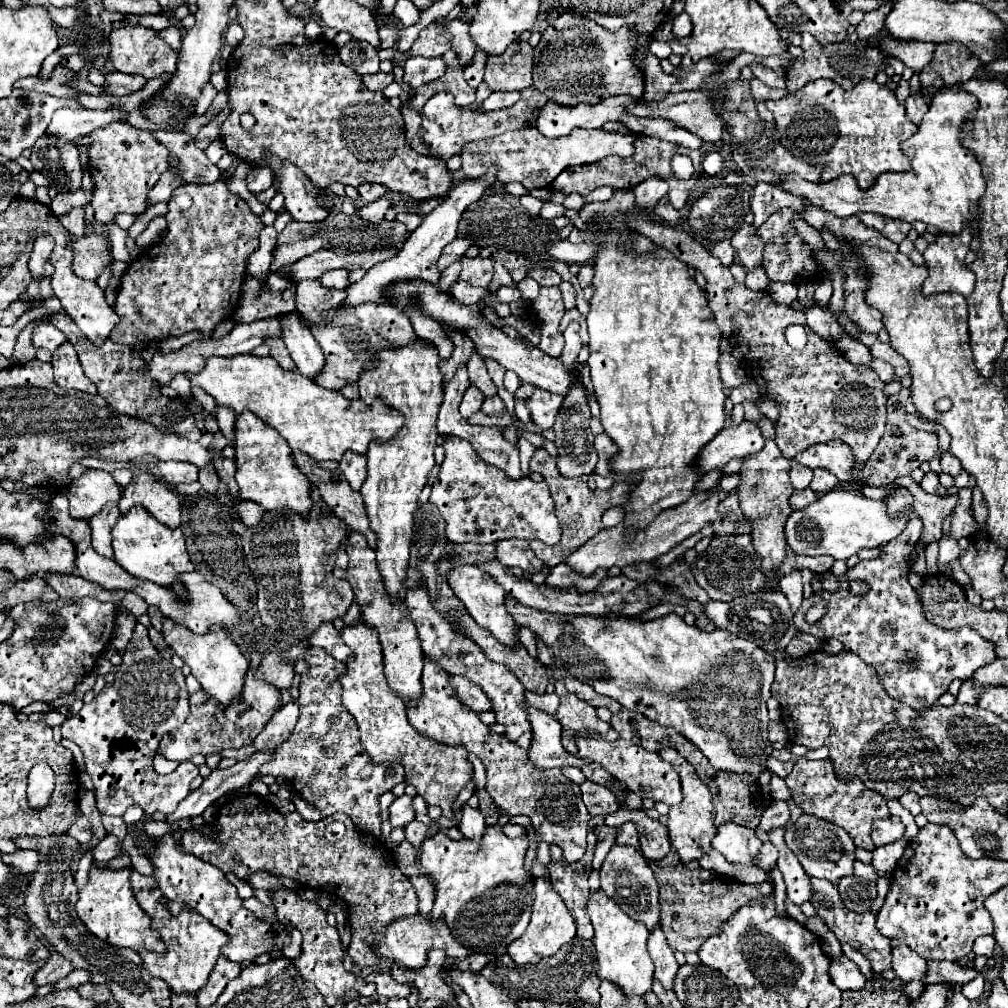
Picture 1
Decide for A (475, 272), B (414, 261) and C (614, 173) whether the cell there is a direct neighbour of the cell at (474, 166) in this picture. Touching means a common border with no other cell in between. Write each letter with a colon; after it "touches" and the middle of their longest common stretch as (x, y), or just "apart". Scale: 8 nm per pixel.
A: apart
B: touches (485, 172)
C: touches (614, 154)

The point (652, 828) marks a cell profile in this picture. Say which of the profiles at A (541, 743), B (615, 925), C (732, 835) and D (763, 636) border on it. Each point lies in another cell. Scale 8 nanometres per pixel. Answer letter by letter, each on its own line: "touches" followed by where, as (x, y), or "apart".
A: apart
B: apart
C: apart
D: apart

